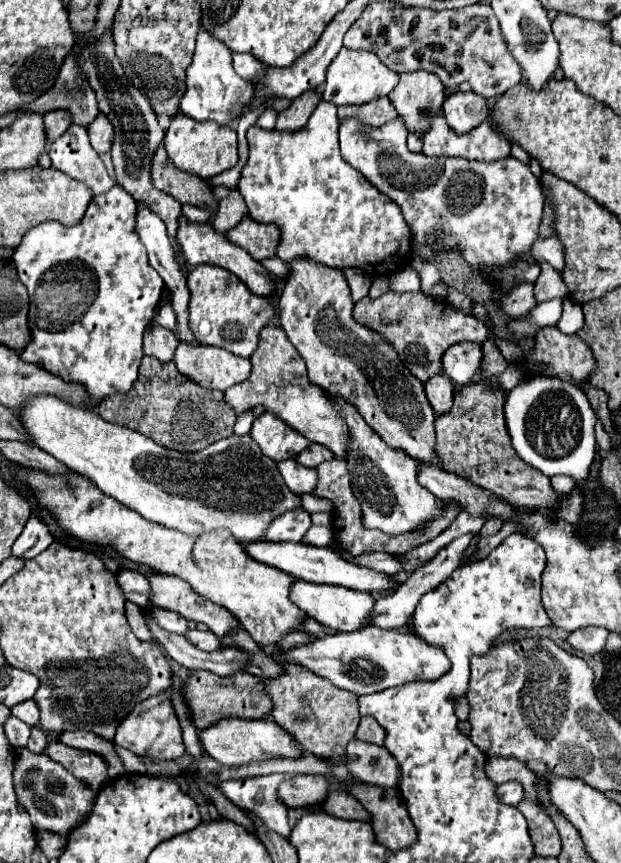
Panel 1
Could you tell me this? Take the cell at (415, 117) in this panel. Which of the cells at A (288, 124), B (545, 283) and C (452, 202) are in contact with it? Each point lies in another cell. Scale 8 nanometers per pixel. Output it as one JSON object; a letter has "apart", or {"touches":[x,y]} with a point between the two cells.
{"A":"apart","B":"apart","C":{"touches":[404,123]}}

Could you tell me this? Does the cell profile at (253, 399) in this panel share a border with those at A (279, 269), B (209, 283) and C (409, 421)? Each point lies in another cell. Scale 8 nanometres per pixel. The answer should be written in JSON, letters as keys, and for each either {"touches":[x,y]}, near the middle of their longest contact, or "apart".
{"A":"apart","B":{"touches":[258,340]},"C":{"touches":[305,365]}}

